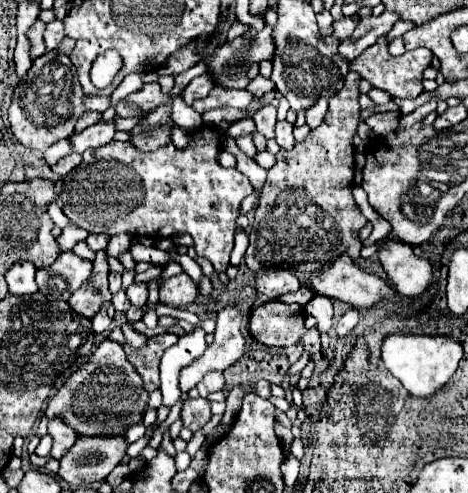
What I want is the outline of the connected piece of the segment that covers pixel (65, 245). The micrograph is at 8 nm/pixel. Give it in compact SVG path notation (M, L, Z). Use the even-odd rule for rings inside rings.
M70 225L70 227L66 227L66 229L62 231L62 235L60 235L56 241L58 241L60 251L70 251L78 241L84 241L86 237L88 237L88 233L86 233L84 229L78 229L78 227Z

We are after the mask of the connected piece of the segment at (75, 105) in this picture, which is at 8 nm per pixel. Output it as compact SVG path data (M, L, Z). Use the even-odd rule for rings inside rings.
M54 51L44 53L42 57L32 61L32 67L28 69L26 77L20 79L20 83L12 93L12 103L8 107L8 121L12 135L24 147L42 153L52 143L70 137L76 119L84 113L82 97L84 91L70 57L58 55Z

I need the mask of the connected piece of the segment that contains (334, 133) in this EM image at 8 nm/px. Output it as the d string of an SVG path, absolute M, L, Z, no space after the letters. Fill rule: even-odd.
M350 71L344 87L330 97L324 121L308 133L304 141L286 151L276 153L276 165L268 171L262 195L256 207L250 245L246 249L246 265L258 273L264 269L296 269L316 273L336 257L360 257L360 229L366 217L360 213L352 197L354 147L352 137L358 127L358 73Z

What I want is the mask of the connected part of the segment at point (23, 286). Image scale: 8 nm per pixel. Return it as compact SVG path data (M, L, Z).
M16 261L8 271L6 271L6 283L10 293L14 295L30 295L38 291L38 285L34 281L36 267L30 265L30 261Z

